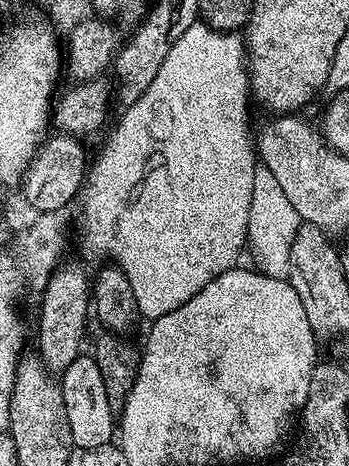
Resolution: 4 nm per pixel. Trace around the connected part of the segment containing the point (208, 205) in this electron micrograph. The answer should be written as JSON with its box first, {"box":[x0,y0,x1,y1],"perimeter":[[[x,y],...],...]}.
{"box":[80,22,256,322],"perimeter":[[[196,22],[196,23],[195,23],[195,24],[193,24],[193,25],[192,25],[192,26],[188,26],[188,30],[184,30],[184,34],[180,34],[180,38],[176,38],[176,42],[175,42],[175,43],[174,43],[174,45],[173,45],[173,46],[172,46],[172,50],[168,50],[168,54],[167,54],[167,55],[166,55],[166,57],[165,57],[165,58],[164,58],[164,66],[160,66],[160,70],[156,70],[156,78],[152,78],[152,86],[148,86],[148,90],[144,90],[144,94],[143,94],[143,95],[142,95],[142,97],[140,97],[140,99],[139,99],[139,100],[137,100],[137,101],[136,101],[136,102],[135,102],[135,103],[134,103],[134,105],[132,105],[132,106],[131,106],[131,108],[127,108],[127,109],[125,109],[125,111],[123,111],[123,112],[122,112],[122,113],[121,113],[121,114],[122,114],[122,115],[123,115],[123,116],[122,116],[122,117],[120,117],[120,118],[119,118],[119,120],[118,120],[118,125],[116,125],[116,126],[115,126],[115,128],[114,128],[114,133],[112,133],[112,134],[111,134],[111,136],[110,136],[110,137],[108,137],[108,138],[107,138],[107,140],[106,140],[106,145],[104,145],[104,146],[103,146],[103,148],[102,148],[102,153],[100,153],[100,154],[99,154],[99,156],[98,156],[98,161],[96,161],[96,162],[95,162],[95,164],[94,164],[94,161],[93,161],[93,163],[91,163],[91,164],[90,164],[90,165],[89,165],[89,168],[88,168],[88,173],[87,173],[87,175],[86,175],[86,177],[85,177],[85,179],[84,179],[84,183],[83,183],[83,185],[82,185],[82,188],[81,188],[81,191],[80,191],[80,201],[81,201],[81,200],[82,200],[82,240],[83,240],[83,242],[84,242],[84,243],[86,243],[86,248],[87,248],[87,250],[88,250],[88,251],[90,251],[90,252],[95,252],[95,254],[96,254],[96,255],[98,255],[98,256],[111,256],[111,258],[112,258],[112,259],[114,259],[114,260],[111,260],[111,261],[113,261],[113,263],[114,263],[114,264],[115,264],[115,265],[117,265],[117,267],[120,267],[120,268],[122,268],[122,269],[123,269],[123,271],[125,271],[125,272],[126,272],[126,277],[127,277],[127,278],[128,278],[128,283],[130,283],[130,284],[131,284],[131,285],[132,285],[132,294],[136,294],[136,306],[137,306],[137,307],[138,307],[138,310],[139,310],[139,313],[141,313],[141,315],[142,315],[142,316],[143,316],[143,317],[145,317],[145,319],[146,319],[146,316],[147,316],[147,318],[148,318],[148,319],[147,319],[147,321],[150,321],[150,322],[153,322],[153,321],[155,321],[155,320],[158,320],[158,319],[160,319],[160,317],[162,317],[162,316],[163,316],[163,315],[164,315],[164,314],[172,314],[172,310],[176,310],[176,309],[177,309],[177,308],[179,308],[179,307],[180,307],[180,306],[184,306],[184,302],[188,302],[188,298],[192,298],[192,297],[193,297],[193,296],[194,296],[194,295],[195,295],[195,294],[197,294],[197,292],[199,292],[199,291],[200,291],[200,290],[201,290],[201,288],[203,288],[203,287],[204,287],[204,286],[208,286],[208,282],[212,282],[212,278],[216,278],[216,277],[217,277],[217,276],[219,276],[219,275],[220,275],[220,274],[224,274],[224,273],[225,273],[225,272],[226,272],[226,271],[227,271],[227,270],[228,270],[228,269],[229,269],[229,268],[237,268],[237,267],[239,267],[239,264],[240,264],[240,261],[241,261],[241,260],[238,260],[238,259],[240,259],[240,258],[241,258],[241,256],[242,256],[242,248],[243,248],[243,252],[244,252],[244,249],[245,249],[245,248],[246,248],[246,247],[247,247],[247,244],[248,244],[248,243],[247,243],[247,232],[248,232],[248,230],[249,230],[249,228],[248,228],[248,210],[249,210],[249,207],[250,207],[250,205],[251,205],[251,193],[252,193],[252,178],[253,178],[253,172],[254,172],[254,167],[255,167],[255,165],[256,165],[256,144],[255,144],[255,141],[254,141],[254,140],[253,140],[253,139],[252,139],[252,128],[251,128],[251,132],[250,132],[250,120],[249,120],[249,118],[248,118],[248,117],[246,117],[246,96],[247,96],[247,100],[248,100],[248,95],[249,95],[249,92],[250,92],[250,77],[249,77],[249,75],[248,75],[248,69],[247,69],[247,67],[246,67],[246,50],[245,50],[245,47],[244,47],[244,40],[243,40],[243,37],[242,37],[242,36],[241,36],[241,35],[239,35],[239,33],[238,33],[238,32],[237,32],[237,31],[235,31],[235,32],[219,32],[219,31],[218,31],[218,29],[216,29],[216,28],[211,28],[211,27],[210,27],[210,25],[209,25],[209,24],[207,24],[207,23],[205,23],[205,22]]]}

